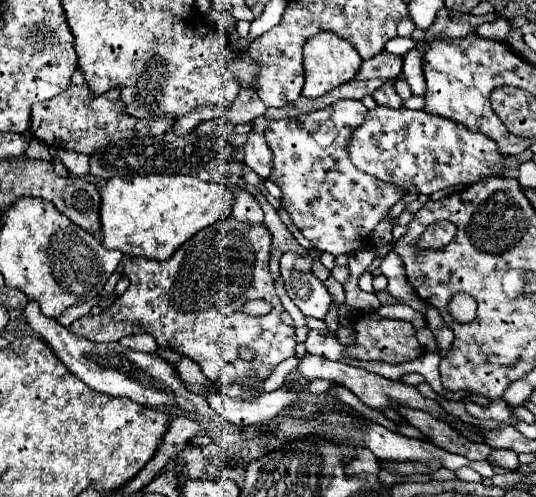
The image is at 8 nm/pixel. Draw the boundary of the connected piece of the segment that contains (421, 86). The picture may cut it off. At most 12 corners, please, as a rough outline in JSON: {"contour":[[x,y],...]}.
{"contour":[[422,48],[403,57],[402,71],[414,94],[424,94]]}

